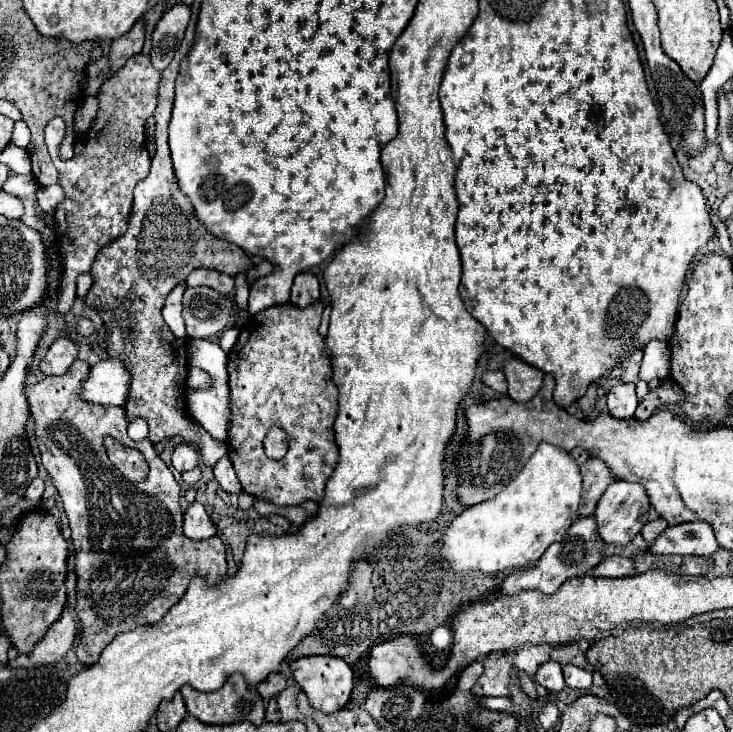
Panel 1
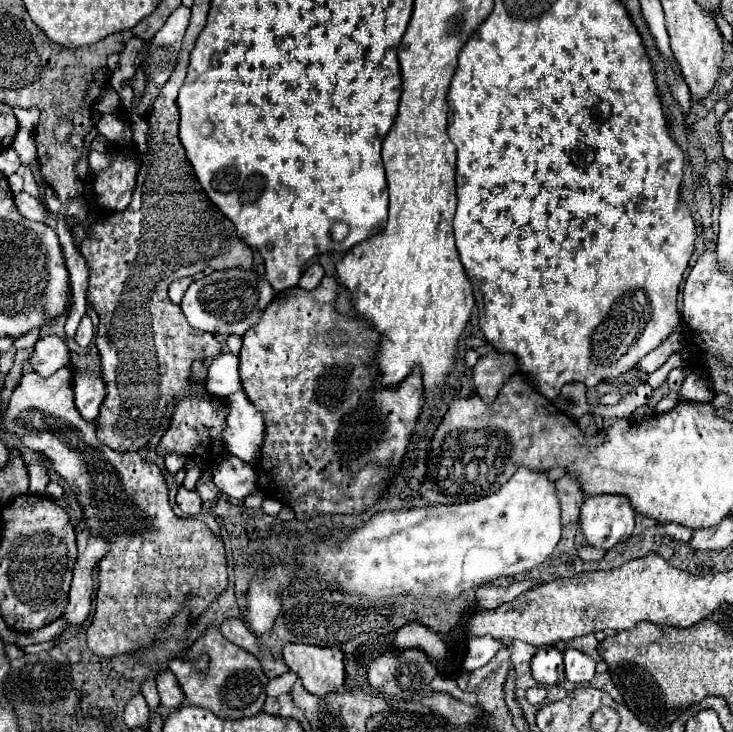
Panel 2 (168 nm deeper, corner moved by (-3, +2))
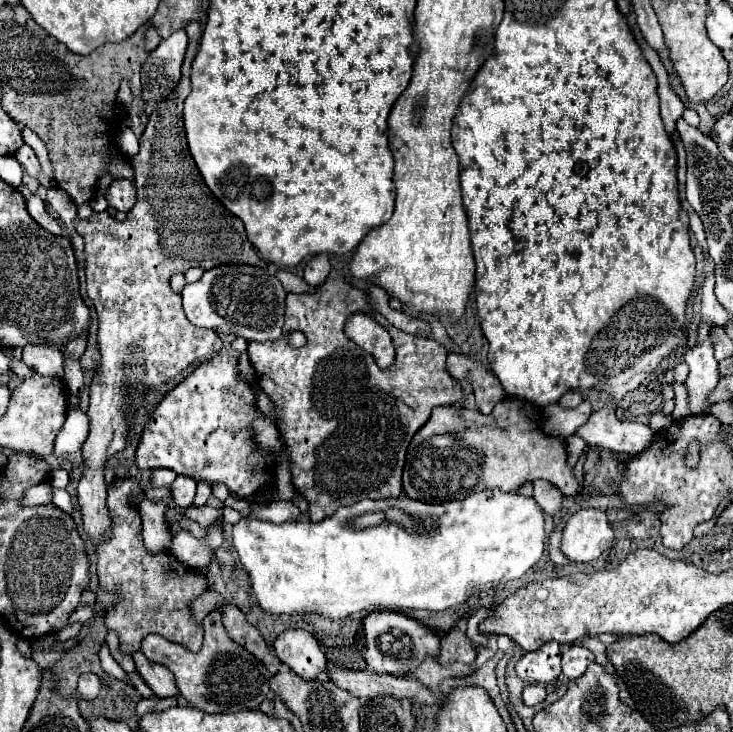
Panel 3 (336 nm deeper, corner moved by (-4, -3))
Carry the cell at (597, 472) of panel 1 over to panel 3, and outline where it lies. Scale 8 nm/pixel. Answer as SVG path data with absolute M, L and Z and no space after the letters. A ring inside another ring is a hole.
M533 480L533 498L549 516L563 510L563 492L545 480Z

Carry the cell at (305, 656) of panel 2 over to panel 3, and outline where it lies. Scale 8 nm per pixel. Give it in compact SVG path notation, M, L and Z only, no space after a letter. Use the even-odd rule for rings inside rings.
M285 630L273 642L275 654L281 662L285 662L297 676L301 678L317 678L319 672L327 670L327 658L319 646L319 642L307 630Z

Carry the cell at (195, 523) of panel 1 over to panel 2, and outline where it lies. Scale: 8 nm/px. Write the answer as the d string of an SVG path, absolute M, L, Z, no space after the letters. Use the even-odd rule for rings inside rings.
M184 487L178 489L176 503L178 503L178 507L182 509L184 515L196 515L196 513L200 513L200 509L202 509L202 499L198 497L198 493L188 491L188 489L184 489Z

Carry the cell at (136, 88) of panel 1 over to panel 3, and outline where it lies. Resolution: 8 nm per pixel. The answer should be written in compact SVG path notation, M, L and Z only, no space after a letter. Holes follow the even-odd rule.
M113 180L105 198L111 208L121 210L121 212L129 212L135 204L133 182L131 180Z

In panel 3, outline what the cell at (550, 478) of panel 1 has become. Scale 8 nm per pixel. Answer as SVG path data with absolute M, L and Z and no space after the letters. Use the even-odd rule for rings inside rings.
M483 490L469 494L463 500L443 504L425 504L407 496L361 500L353 506L337 508L333 516L323 518L321 522L289 520L283 524L273 524L245 516L237 524L233 524L231 534L239 562L249 574L251 588L265 612L289 616L319 614L331 620L339 620L361 610L447 610L451 606L463 604L475 592L495 588L497 584L505 584L513 578L521 578L533 564L539 562L547 544L545 516L541 506L537 506L533 498L501 490ZM389 508L399 508L419 520L431 518L433 522L437 522L435 534L407 534L403 526L397 526L393 522L381 522L363 530L349 526L353 516L365 512L385 512Z

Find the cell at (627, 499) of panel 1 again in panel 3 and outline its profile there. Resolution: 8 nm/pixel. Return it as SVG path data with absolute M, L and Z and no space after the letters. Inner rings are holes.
M581 508L565 524L561 552L571 562L591 562L613 546L611 524L601 510Z

